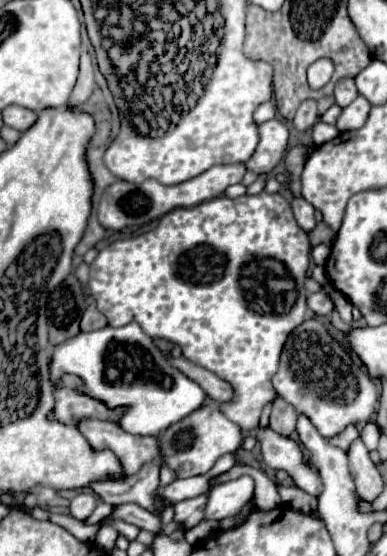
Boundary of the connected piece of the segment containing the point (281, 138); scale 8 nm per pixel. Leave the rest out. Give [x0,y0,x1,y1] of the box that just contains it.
[246,121,288,173]

